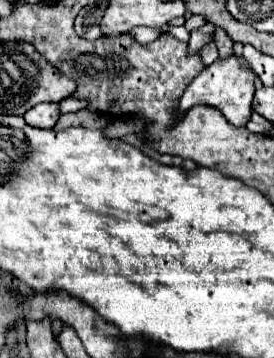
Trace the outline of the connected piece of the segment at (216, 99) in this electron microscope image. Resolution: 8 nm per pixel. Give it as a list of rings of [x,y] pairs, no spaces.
[[[229,55],[225,59],[217,59],[209,67],[205,67],[183,91],[179,99],[179,111],[187,111],[197,103],[217,107],[225,119],[233,125],[245,125],[251,117],[251,103],[253,103],[253,93],[255,93],[255,71],[249,65],[249,61],[243,55]]]

